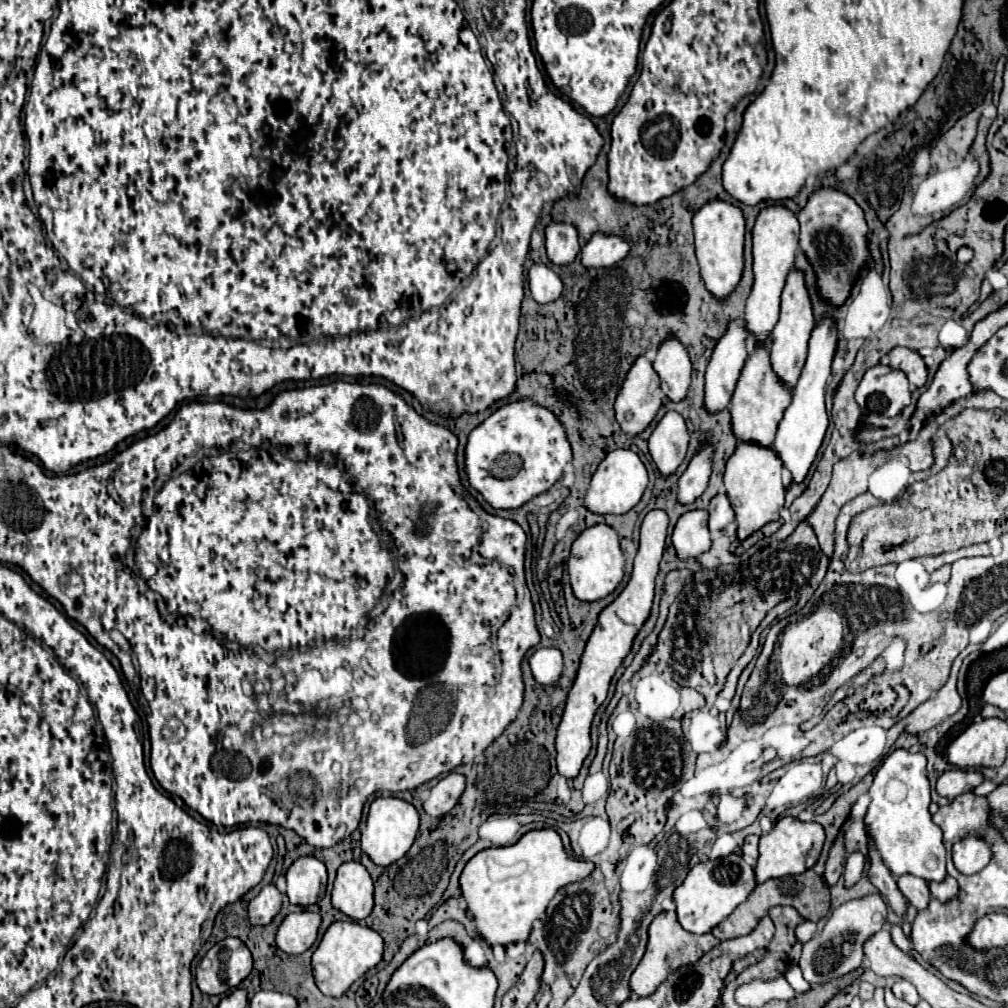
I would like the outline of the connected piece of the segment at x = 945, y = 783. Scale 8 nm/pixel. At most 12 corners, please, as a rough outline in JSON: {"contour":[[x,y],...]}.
{"contour":[[946,771],[936,791],[950,801],[984,781],[980,771]]}

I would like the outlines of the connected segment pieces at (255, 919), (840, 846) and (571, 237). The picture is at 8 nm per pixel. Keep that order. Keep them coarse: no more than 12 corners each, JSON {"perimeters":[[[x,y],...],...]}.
{"perimeters":[[[266,885],[248,905],[252,925],[268,925],[282,893]],[[842,835],[826,861],[824,881],[832,887],[844,869],[846,849]],[[568,223],[546,227],[546,253],[568,265],[580,253],[578,231]]]}

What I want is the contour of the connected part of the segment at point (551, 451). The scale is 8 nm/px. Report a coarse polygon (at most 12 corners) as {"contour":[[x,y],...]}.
{"contour":[[530,401],[470,433],[464,469],[494,509],[548,491],[572,461]]}

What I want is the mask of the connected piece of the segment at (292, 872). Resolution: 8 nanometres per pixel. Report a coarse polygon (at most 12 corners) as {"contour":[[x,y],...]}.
{"contour":[[316,857],[296,859],[288,873],[292,905],[314,905],[326,889]]}

